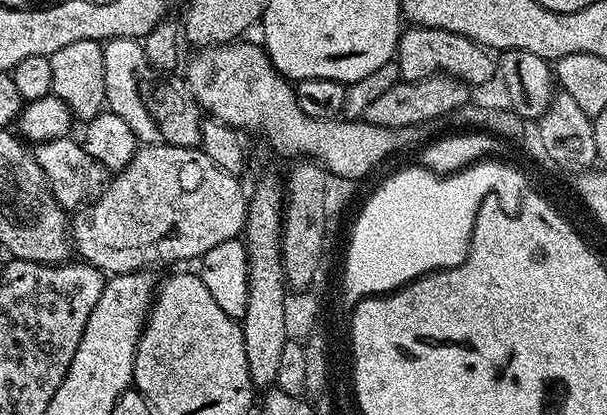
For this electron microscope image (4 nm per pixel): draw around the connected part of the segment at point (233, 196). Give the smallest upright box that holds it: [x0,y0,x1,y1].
[70,147,249,275]

